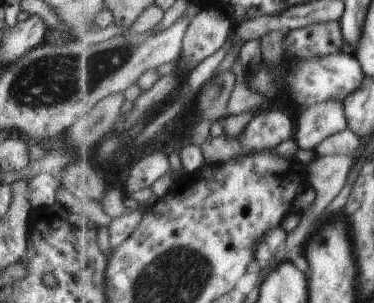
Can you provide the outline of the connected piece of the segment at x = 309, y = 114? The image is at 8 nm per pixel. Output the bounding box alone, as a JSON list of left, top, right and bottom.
[298,100,350,152]

